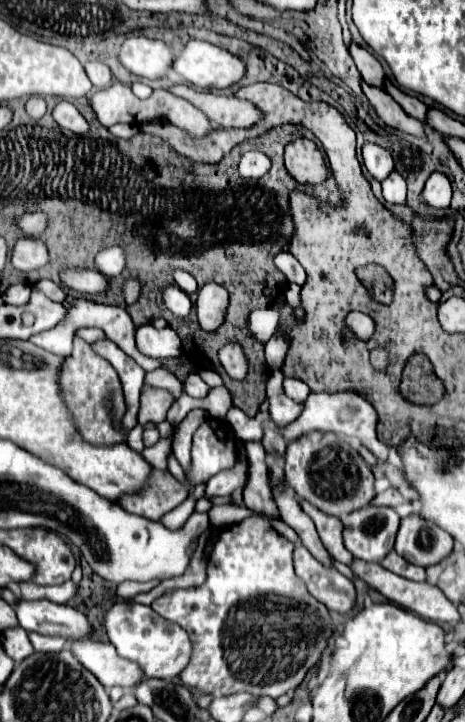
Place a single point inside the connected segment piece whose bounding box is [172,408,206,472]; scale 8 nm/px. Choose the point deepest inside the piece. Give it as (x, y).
(183, 436)

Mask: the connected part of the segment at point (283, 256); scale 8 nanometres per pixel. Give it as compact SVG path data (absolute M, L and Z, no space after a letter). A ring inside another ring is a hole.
M280 252L276 256L276 266L286 274L288 282L294 282L300 286L303 285L299 278L306 278L306 270L302 268L302 264L290 252Z

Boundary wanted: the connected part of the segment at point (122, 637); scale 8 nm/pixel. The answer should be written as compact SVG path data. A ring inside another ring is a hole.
M120 600L116 602L106 614L106 632L110 642L116 646L118 654L126 660L138 662L144 670L146 678L162 678L172 680L184 670L192 656L192 644L178 624L158 616L150 606L138 604L134 600Z

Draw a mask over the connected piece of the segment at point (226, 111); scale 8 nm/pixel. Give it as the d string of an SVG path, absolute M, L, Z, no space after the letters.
M172 86L172 94L178 94L198 106L212 122L224 128L250 128L262 122L264 114L258 106L236 96L216 96L212 92L200 92L190 86Z

